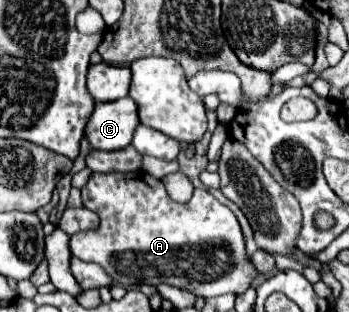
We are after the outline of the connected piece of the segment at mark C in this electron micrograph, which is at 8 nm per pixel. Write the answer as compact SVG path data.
M125 96L113 102L95 104L85 126L85 138L95 150L121 150L131 144L137 126L137 106L129 96Z

